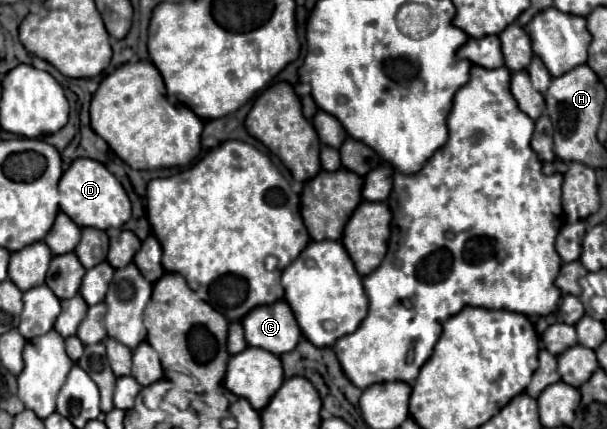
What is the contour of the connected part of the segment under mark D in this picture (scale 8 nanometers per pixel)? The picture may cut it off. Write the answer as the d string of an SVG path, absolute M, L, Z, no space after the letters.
M61 159L61 179L59 179L59 193L61 191L61 201L59 201L59 209L69 217L69 219L75 219L75 225L79 225L79 227L95 227L95 229L101 229L101 231L107 231L107 229L111 229L111 227L121 227L121 225L125 225L127 221L129 221L129 217L131 217L131 201L129 201L129 197L127 197L127 193L125 193L125 189L121 187L121 183L115 179L115 175L111 173L111 171L107 171L107 167L105 165L101 165L99 161L93 161L93 159L75 159L69 165L69 169L62 171L62 159Z

